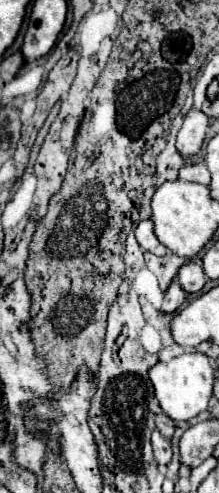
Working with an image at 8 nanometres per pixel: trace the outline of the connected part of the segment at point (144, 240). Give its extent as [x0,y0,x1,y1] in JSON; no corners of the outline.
[136,221,166,255]

